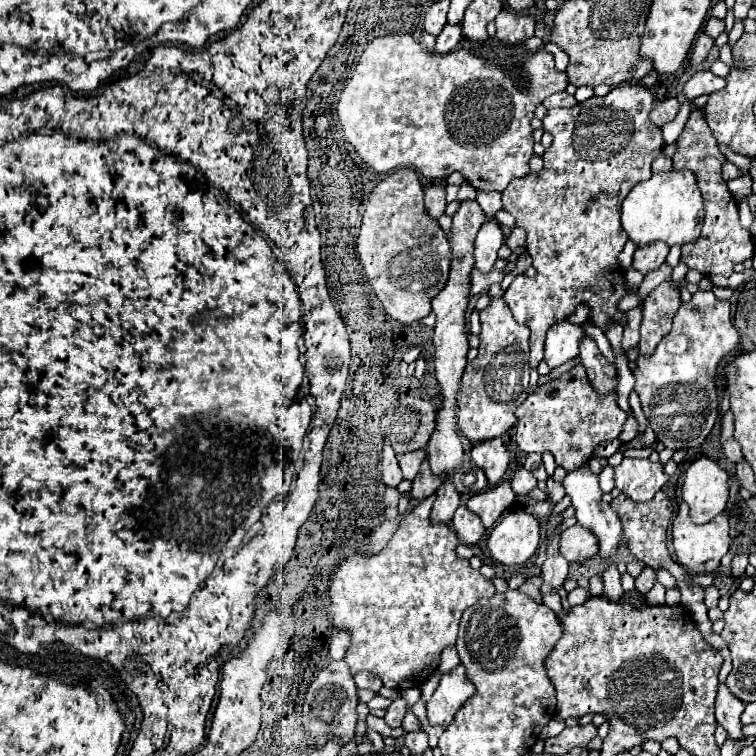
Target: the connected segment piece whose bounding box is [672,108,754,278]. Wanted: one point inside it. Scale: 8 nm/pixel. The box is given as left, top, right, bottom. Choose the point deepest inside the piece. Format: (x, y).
(723, 242)

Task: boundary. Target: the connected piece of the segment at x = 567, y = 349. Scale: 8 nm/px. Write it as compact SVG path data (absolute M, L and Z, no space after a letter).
M568 320L552 324L552 328L548 328L548 334L546 334L544 362L550 368L556 368L556 366L576 358L580 336L584 336L584 330Z

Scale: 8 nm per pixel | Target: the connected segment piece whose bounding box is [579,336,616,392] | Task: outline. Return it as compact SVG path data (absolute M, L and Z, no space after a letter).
M584 336L579 347L579 357L586 368L589 380L596 384L598 392L610 392L616 388L612 380L616 376L616 368L608 364L608 360L600 354L592 336Z

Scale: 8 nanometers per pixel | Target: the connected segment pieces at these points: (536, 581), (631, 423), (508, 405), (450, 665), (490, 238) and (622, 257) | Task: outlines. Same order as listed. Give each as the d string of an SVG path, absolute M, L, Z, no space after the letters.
M540 576L526 578L526 582L520 586L520 592L528 594L534 602L542 602L542 596L540 596Z
M630 414L628 420L626 420L626 424L624 424L624 432L620 434L620 440L626 444L626 442L630 442L636 434L638 434L638 422L636 422L636 418Z
M493 297L492 302L480 310L480 346L478 356L466 364L458 400L458 430L472 442L502 436L516 422L516 408L528 396L528 328L518 324L503 297Z
M446 648L446 650L444 650L444 656L442 656L442 660L440 660L438 672L440 672L440 674L448 674L448 672L452 672L458 664L460 664L460 660L458 660L456 650L454 650L454 648Z
M486 222L474 240L474 268L482 274L488 274L498 258L498 248L502 246L502 230L496 222Z
M628 240L618 256L619 265L622 269L627 270L632 266L632 258L637 246Z

